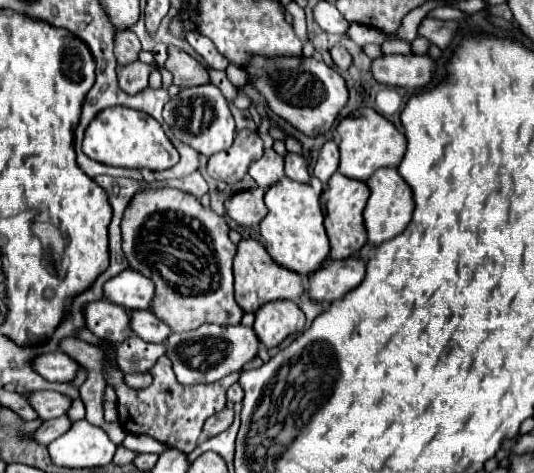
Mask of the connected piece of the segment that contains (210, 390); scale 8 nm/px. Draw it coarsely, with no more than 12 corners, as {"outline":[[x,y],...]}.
{"outline":[[163,355],[133,390],[105,366],[119,422],[185,454],[239,372],[181,386]]}

